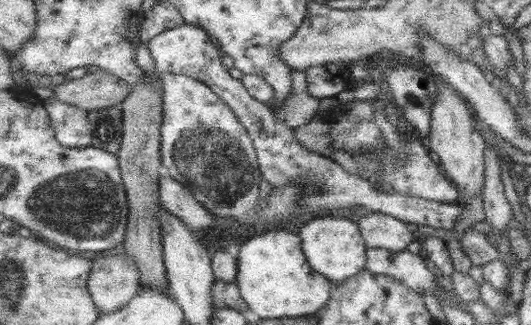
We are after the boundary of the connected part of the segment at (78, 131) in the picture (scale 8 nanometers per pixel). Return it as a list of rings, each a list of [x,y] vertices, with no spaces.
[[[55,96],[43,101],[50,114],[50,123],[55,129],[59,142],[65,146],[79,149],[92,145],[93,127],[88,117],[88,111],[61,102]]]

